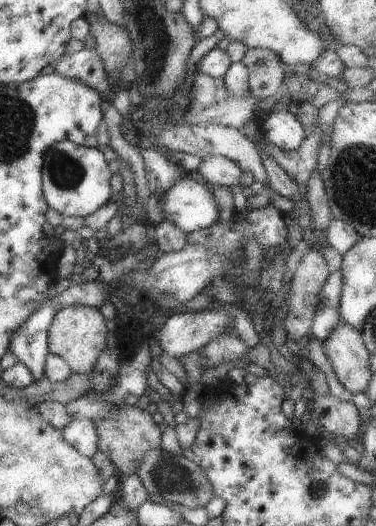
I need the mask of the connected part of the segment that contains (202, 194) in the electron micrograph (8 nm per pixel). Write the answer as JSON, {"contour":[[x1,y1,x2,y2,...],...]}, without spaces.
{"contour":[[188,174,159,200,165,220,185,232,212,227,220,221,221,211,215,203,214,193,206,185]]}

